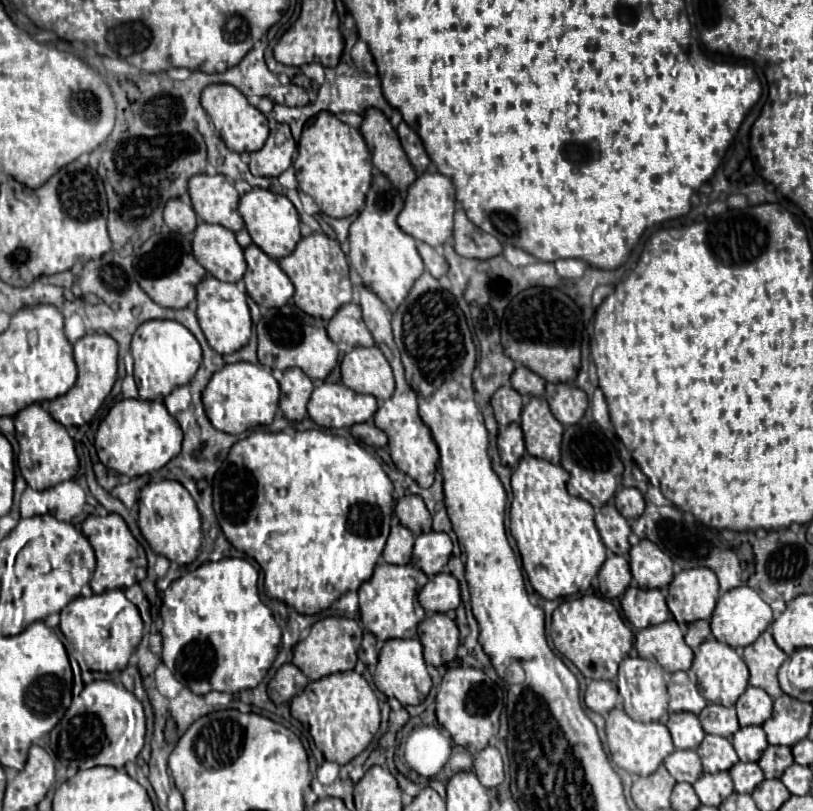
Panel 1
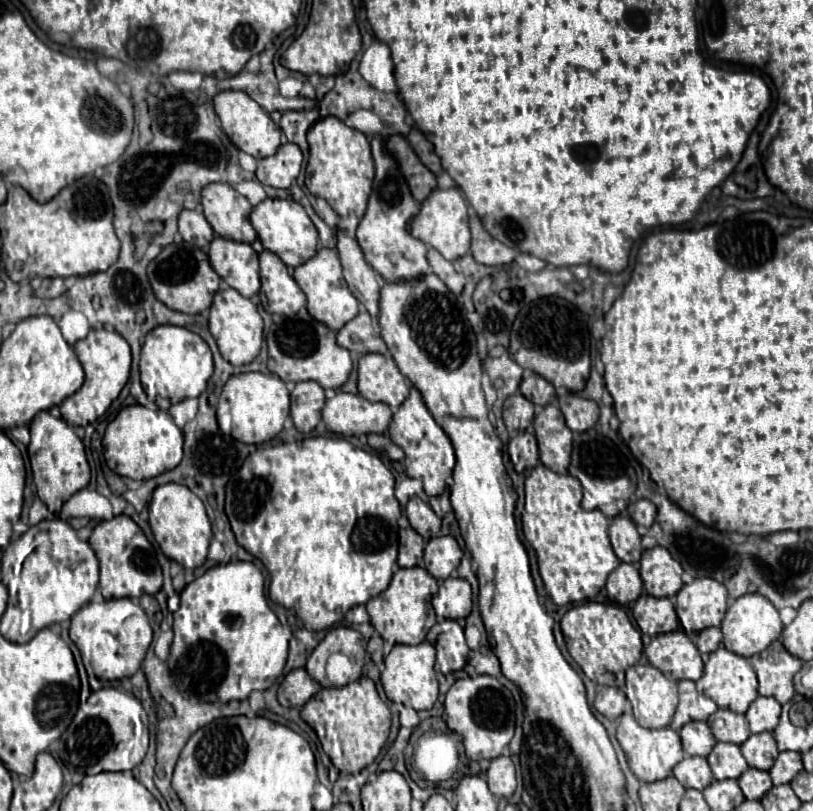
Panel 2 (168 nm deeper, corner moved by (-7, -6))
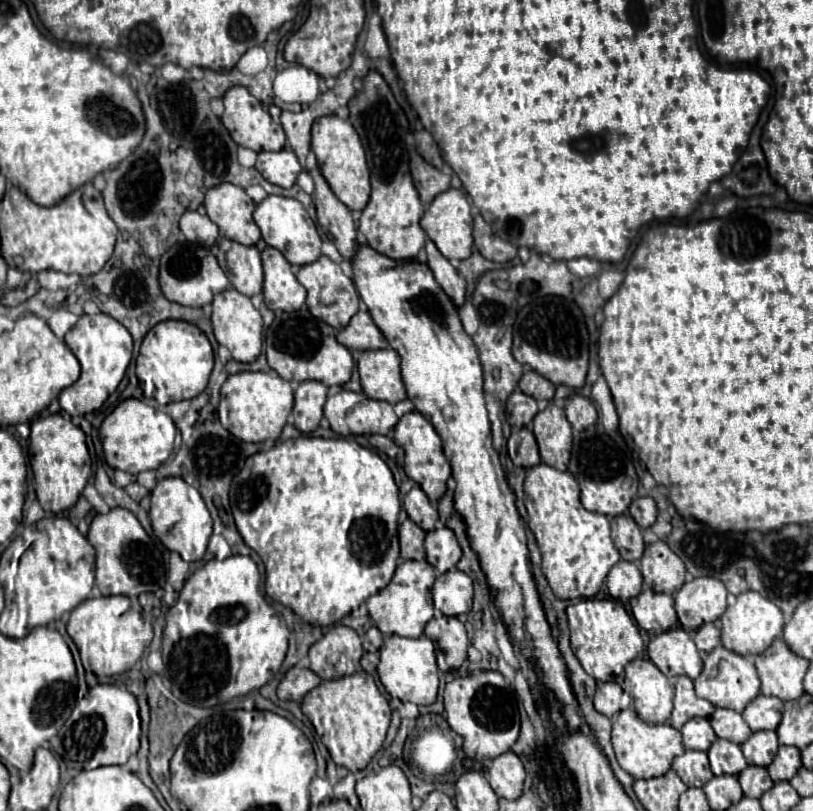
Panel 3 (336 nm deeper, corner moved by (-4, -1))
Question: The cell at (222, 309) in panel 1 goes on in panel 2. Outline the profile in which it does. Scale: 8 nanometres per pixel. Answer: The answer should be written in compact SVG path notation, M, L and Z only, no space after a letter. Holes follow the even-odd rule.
M233 288L219 290L211 304L209 332L213 334L213 338L219 346L219 352L227 362L231 362L233 366L251 364L263 344L263 318L259 316L257 306L249 298L241 296L237 290L233 290Z

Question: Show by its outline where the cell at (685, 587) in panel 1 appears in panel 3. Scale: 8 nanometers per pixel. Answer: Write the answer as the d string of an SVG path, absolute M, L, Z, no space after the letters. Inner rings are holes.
M698 577L682 585L676 593L676 613L686 631L696 631L700 625L720 619L726 611L726 587L720 579Z

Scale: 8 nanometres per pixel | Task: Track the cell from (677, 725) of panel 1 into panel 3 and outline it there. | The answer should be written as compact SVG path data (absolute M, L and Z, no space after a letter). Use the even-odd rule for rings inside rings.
M694 717L694 719L686 721L684 727L680 729L680 733L684 739L684 747L694 749L694 751L708 751L708 747L716 739L708 719L704 719L704 717Z

